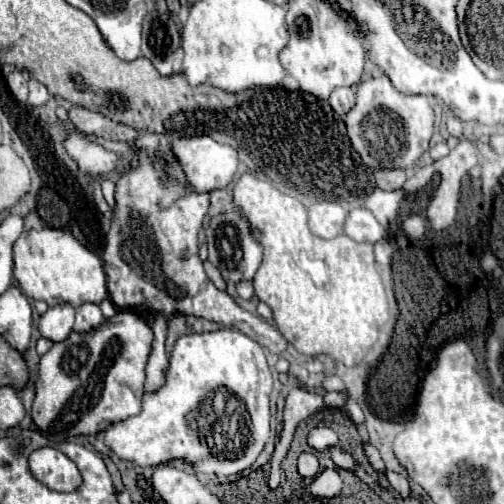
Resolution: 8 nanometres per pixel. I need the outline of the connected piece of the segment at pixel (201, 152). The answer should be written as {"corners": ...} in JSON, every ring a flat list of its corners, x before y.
{"corners":[[193,136,193,138,171,140,171,148,173,148,177,160,181,162,181,166,185,168,191,188,195,188,197,192,225,188,235,178,239,158,237,158,237,150,227,144,219,144,219,142,211,140,209,136]]}

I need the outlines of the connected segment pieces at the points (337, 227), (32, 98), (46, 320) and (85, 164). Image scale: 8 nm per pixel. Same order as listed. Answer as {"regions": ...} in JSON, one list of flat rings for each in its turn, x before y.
{"regions":[[[315,202,309,208,309,228,321,238,335,238,343,234,347,210,339,202]],[[21,70,27,78,29,78,29,104,31,106,43,106,51,96,49,96,49,92,47,92,47,88,41,84,41,82,37,82,33,76,31,76,31,72,29,70]],[[71,304,51,306,39,320,39,332,41,336,53,342,61,342,65,340,65,336,71,334,73,318,75,318,75,308]],[[57,106,57,116,67,124,69,128,69,136,65,140,65,150,69,152,69,156,73,156,73,160,77,160,81,172,89,174,89,176,105,176,111,170,117,168,117,154,89,142,83,134,79,134,73,124,69,124,67,120,67,110,63,106]]]}

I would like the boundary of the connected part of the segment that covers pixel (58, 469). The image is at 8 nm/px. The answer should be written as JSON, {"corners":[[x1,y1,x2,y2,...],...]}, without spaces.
{"corners":[[53,446,35,450,29,456,29,468,37,480,57,492,73,492,81,486,81,472,63,452]]}

